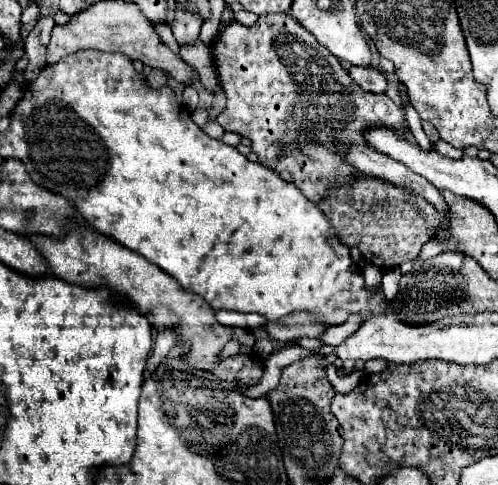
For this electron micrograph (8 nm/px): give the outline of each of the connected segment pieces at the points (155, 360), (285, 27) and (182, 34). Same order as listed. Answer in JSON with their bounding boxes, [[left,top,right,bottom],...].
[[145,330,177,380],[209,14,405,202],[171,6,201,42]]

